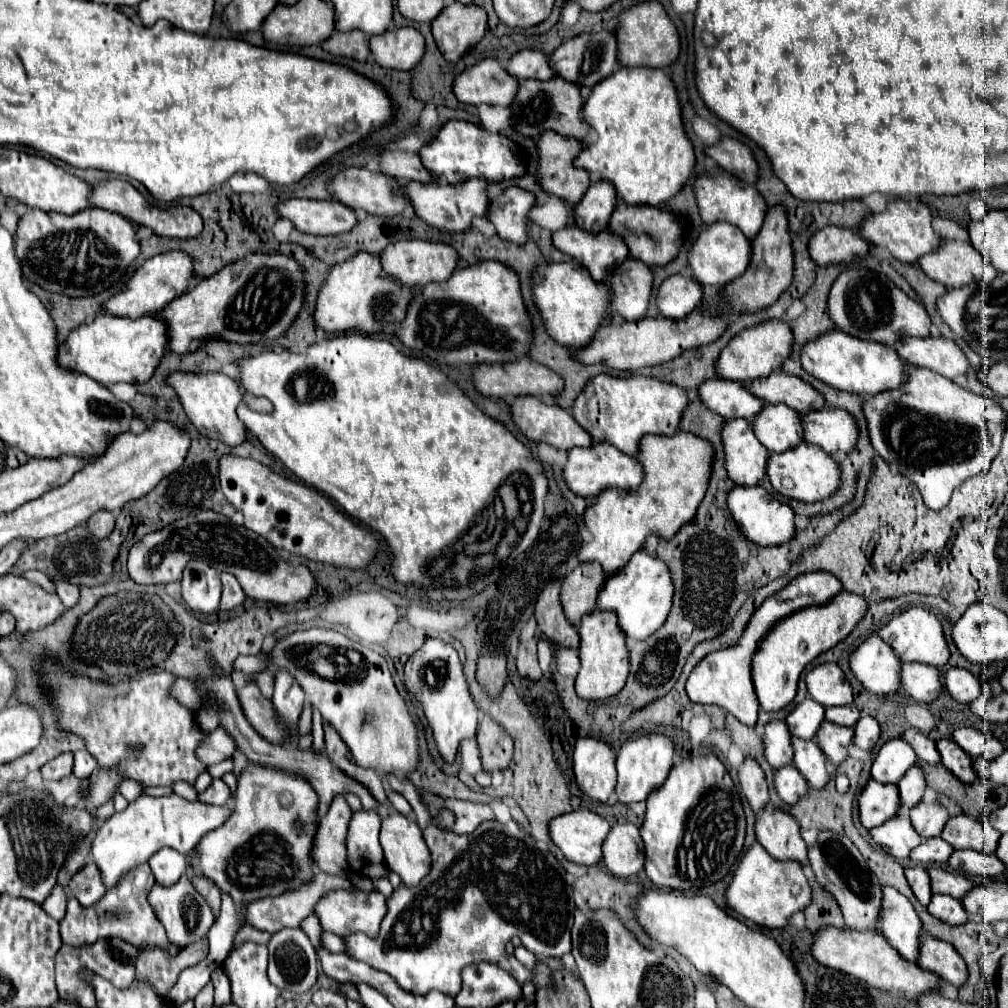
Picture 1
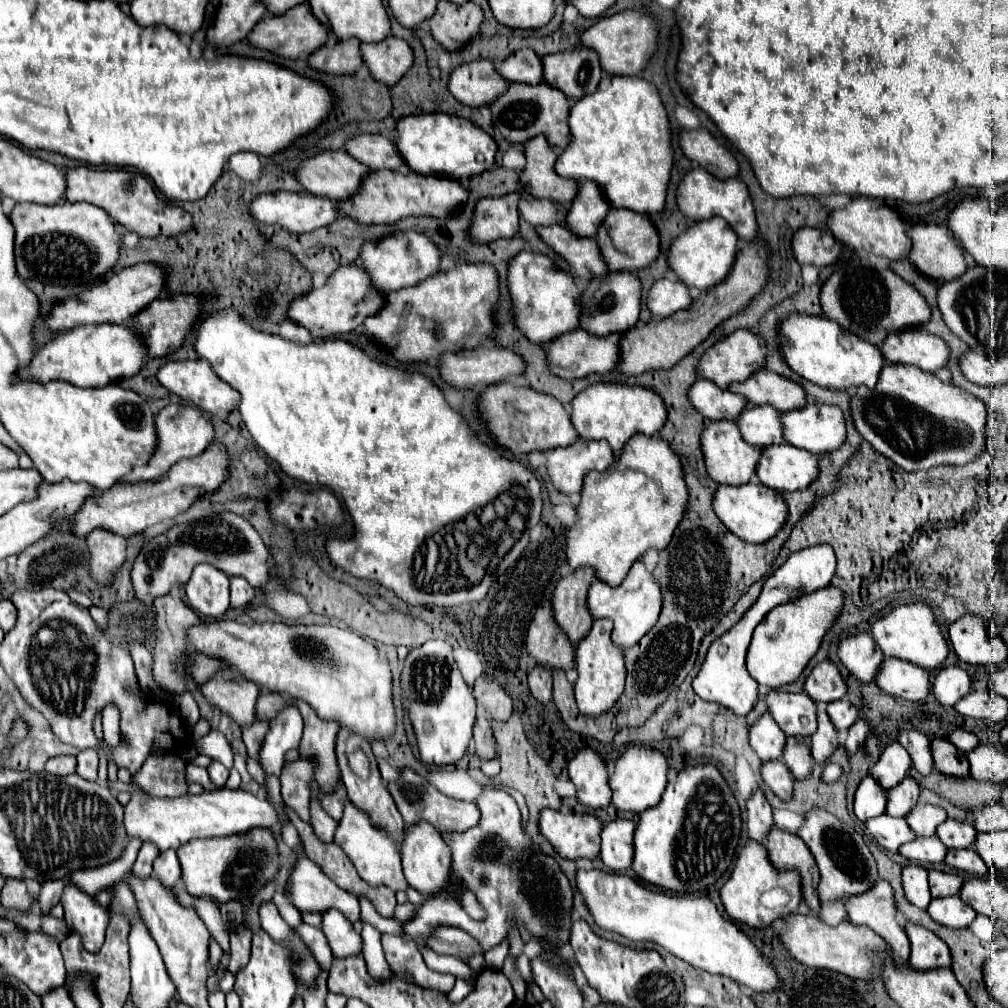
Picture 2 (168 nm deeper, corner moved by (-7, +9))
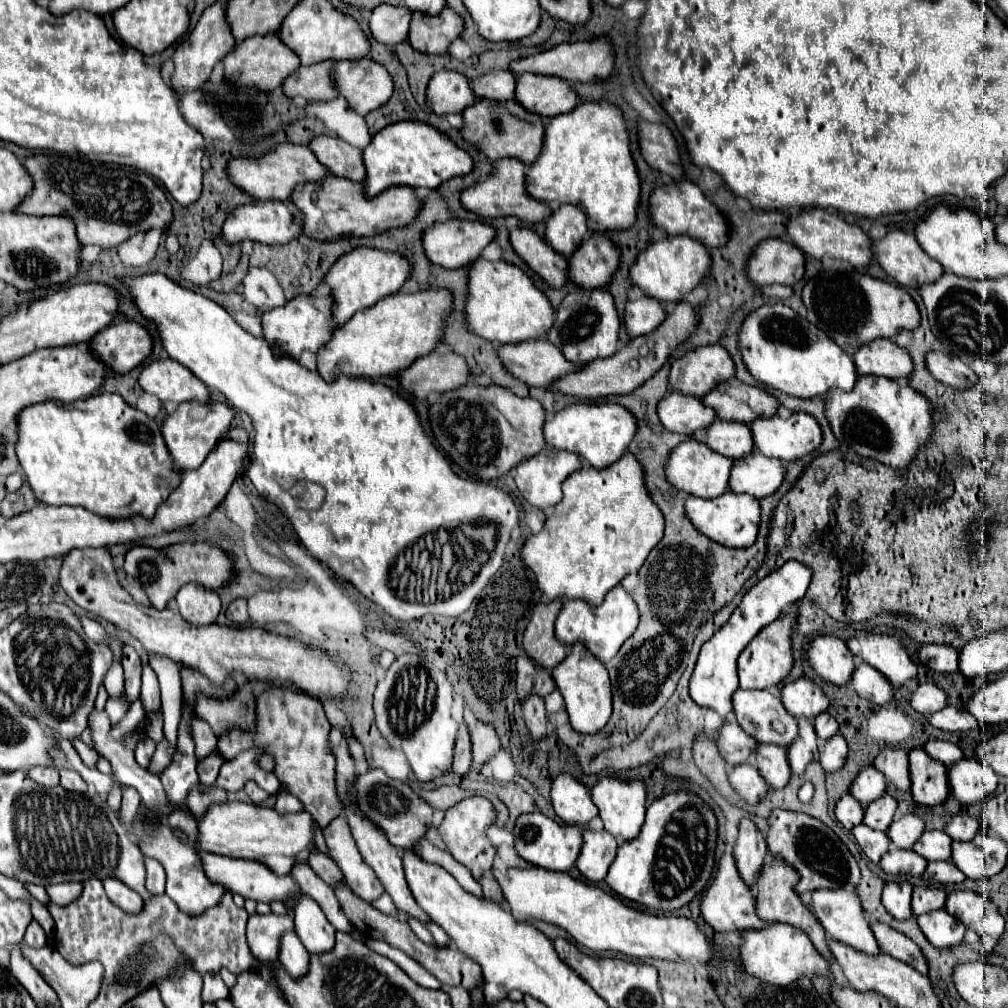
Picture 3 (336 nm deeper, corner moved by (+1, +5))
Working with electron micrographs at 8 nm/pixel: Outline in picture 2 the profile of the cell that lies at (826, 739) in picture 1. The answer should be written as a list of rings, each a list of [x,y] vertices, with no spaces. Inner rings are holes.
[[[825,704],[817,706],[817,722],[819,728],[811,736],[811,754],[815,762],[825,762],[837,750],[837,730],[825,712]]]

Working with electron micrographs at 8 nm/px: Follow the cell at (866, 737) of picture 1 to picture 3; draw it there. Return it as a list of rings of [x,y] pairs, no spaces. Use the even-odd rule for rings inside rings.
[[[835,734],[819,748],[819,764],[825,772],[837,772],[843,768],[847,756],[847,742],[841,734]]]

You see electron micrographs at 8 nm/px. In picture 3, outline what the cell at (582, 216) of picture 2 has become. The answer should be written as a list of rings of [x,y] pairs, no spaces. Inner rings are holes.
[[[563,204],[551,212],[545,224],[545,242],[561,256],[569,258],[587,236],[585,214],[571,204]]]

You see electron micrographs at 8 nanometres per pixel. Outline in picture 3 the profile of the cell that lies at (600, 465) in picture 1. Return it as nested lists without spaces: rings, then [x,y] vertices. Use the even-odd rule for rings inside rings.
[[[545,448],[541,454],[515,466],[515,484],[523,500],[545,510],[561,500],[563,480],[579,470],[579,466],[581,460],[577,454]]]

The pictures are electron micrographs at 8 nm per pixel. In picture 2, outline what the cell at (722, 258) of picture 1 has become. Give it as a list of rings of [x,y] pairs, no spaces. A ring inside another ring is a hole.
[[[709,218],[693,222],[669,248],[669,266],[675,270],[681,282],[689,288],[709,290],[717,286],[725,276],[729,276],[729,268],[733,266],[733,256],[737,256],[737,234],[725,220]]]

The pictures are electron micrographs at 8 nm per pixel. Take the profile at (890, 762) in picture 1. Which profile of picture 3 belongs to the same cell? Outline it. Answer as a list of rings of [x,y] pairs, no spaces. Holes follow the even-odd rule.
[[[873,766],[865,768],[859,772],[859,776],[853,780],[853,784],[849,786],[849,794],[853,798],[857,798],[863,806],[869,806],[873,800],[881,798],[885,792],[885,776],[881,776],[881,772],[877,772]]]

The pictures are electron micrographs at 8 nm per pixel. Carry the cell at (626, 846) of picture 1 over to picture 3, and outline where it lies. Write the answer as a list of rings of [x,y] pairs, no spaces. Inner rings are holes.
[[[583,830],[583,846],[577,858],[577,868],[581,876],[591,884],[601,882],[607,876],[611,862],[615,860],[615,852],[617,852],[617,840],[613,840],[609,832]]]

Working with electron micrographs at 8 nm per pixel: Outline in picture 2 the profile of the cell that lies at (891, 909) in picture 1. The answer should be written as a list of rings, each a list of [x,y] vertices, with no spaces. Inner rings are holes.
[[[877,880],[869,892],[847,898],[845,908],[853,924],[869,926],[893,948],[901,962],[909,960],[909,938],[905,936],[905,928],[895,918],[897,902],[891,884]]]

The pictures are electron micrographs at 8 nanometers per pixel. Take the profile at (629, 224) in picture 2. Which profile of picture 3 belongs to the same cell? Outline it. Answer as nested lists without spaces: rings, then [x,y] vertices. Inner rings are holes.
[[[595,232],[591,240],[579,246],[579,250],[569,258],[569,282],[575,288],[603,288],[613,272],[617,270],[619,256],[617,248],[611,244],[611,240]]]

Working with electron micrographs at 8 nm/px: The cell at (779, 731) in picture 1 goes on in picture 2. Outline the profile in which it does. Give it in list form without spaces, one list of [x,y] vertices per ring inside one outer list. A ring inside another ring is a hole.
[[[769,712],[763,714],[759,718],[759,722],[755,726],[751,726],[751,730],[749,730],[751,748],[757,752],[757,756],[763,762],[779,760],[781,748],[785,748],[785,740],[787,740],[787,736],[781,732],[781,728],[777,728],[777,722],[773,720],[773,716],[769,716]]]

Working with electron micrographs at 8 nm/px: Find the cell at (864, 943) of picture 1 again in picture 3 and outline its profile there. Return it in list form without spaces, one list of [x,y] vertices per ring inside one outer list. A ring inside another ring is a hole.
[[[769,924],[767,928],[745,930],[743,942],[739,946],[739,958],[743,970],[749,976],[757,976],[759,980],[765,980],[775,986],[787,986],[803,974],[829,974],[829,964],[821,954],[817,954],[809,936],[805,936],[805,932],[795,930],[789,924]]]

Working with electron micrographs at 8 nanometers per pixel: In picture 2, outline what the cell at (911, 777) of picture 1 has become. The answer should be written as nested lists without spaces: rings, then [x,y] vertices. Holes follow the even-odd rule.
[[[905,776],[905,780],[901,784],[897,784],[895,788],[889,790],[887,794],[887,814],[889,816],[905,816],[909,814],[909,810],[919,802],[919,794],[921,794],[921,786],[915,778]]]

